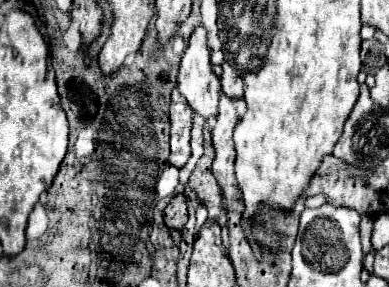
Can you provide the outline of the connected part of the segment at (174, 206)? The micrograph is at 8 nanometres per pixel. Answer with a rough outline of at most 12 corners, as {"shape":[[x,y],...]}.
{"shape":[[178,193],[164,209],[168,229],[182,229],[188,221],[186,195]]}

